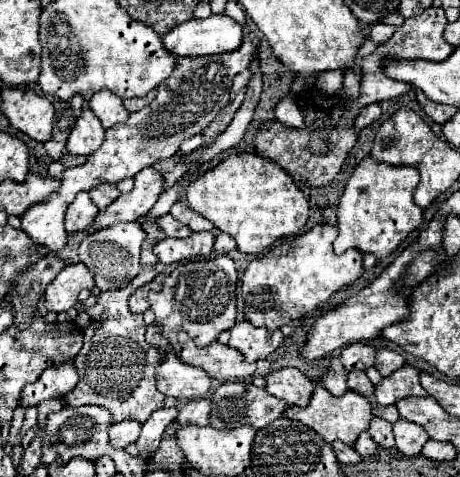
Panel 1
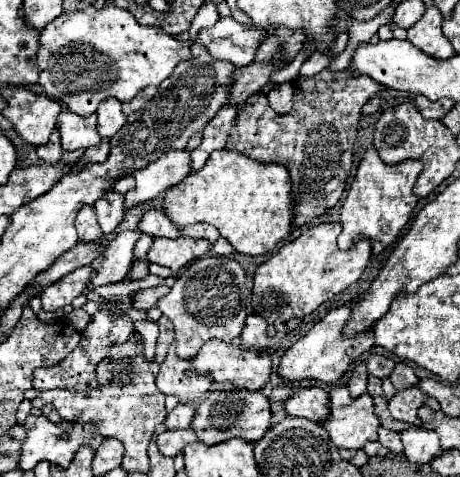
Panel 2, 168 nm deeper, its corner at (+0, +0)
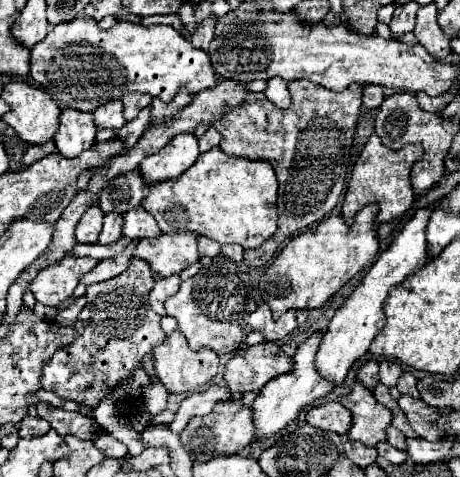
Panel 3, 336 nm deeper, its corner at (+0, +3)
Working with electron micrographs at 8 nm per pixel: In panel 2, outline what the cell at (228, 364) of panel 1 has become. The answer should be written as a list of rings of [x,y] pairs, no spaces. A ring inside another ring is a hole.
[[[207,341],[201,351],[197,353],[197,357],[191,359],[193,369],[197,369],[197,373],[201,375],[211,375],[213,381],[217,383],[233,383],[237,387],[245,387],[245,389],[261,389],[271,375],[271,357],[265,349],[241,349],[241,345],[231,345],[225,341]]]

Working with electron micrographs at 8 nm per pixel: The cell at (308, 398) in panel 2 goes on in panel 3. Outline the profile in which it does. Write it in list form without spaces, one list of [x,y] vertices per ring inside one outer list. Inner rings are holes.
[[[329,402],[329,404],[321,404],[313,410],[309,410],[307,424],[343,436],[349,432],[349,426],[353,424],[353,416],[349,414],[349,410],[343,404]]]

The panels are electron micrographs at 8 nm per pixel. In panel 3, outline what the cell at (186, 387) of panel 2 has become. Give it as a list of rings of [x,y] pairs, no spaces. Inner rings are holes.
[[[179,330],[167,334],[165,336],[165,342],[159,344],[157,348],[153,348],[153,362],[155,362],[155,374],[157,374],[159,382],[169,392],[197,392],[219,370],[219,356],[213,350],[209,350],[209,348],[191,350]]]

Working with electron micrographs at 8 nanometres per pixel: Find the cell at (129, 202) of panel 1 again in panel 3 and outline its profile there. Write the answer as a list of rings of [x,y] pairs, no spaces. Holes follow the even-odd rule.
[[[193,132],[179,134],[173,138],[165,148],[161,148],[157,154],[147,156],[139,170],[143,178],[153,184],[153,182],[163,182],[171,178],[179,178],[193,162],[199,158],[199,146],[197,138]]]

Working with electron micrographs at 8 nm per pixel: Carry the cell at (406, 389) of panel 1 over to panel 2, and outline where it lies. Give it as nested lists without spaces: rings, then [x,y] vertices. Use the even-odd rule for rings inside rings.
[[[407,387],[407,389],[401,389],[393,395],[393,399],[389,401],[389,413],[395,417],[395,419],[401,419],[409,425],[421,425],[419,419],[417,419],[417,409],[421,405],[429,405],[433,411],[439,409],[439,403],[425,395],[419,387]]]

